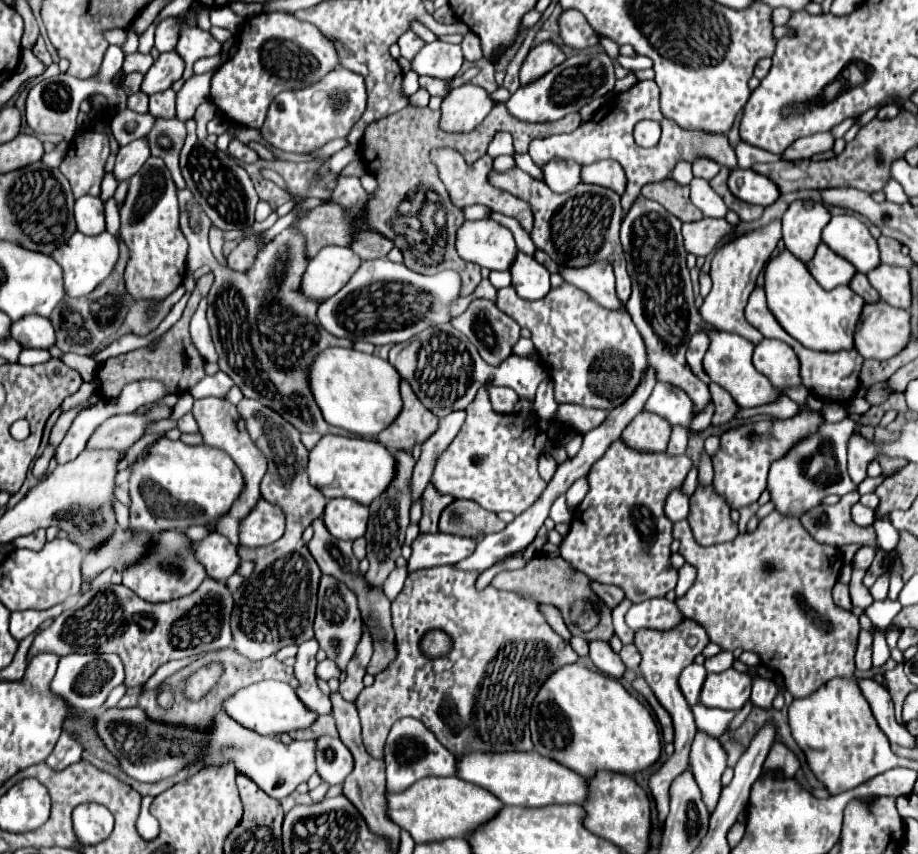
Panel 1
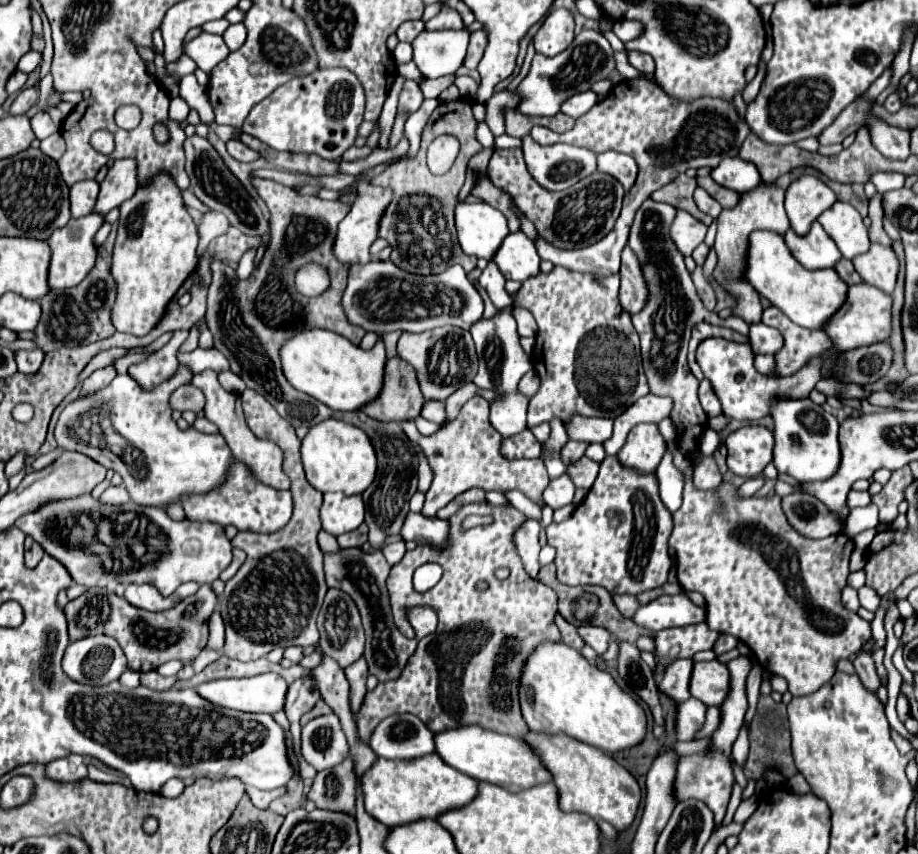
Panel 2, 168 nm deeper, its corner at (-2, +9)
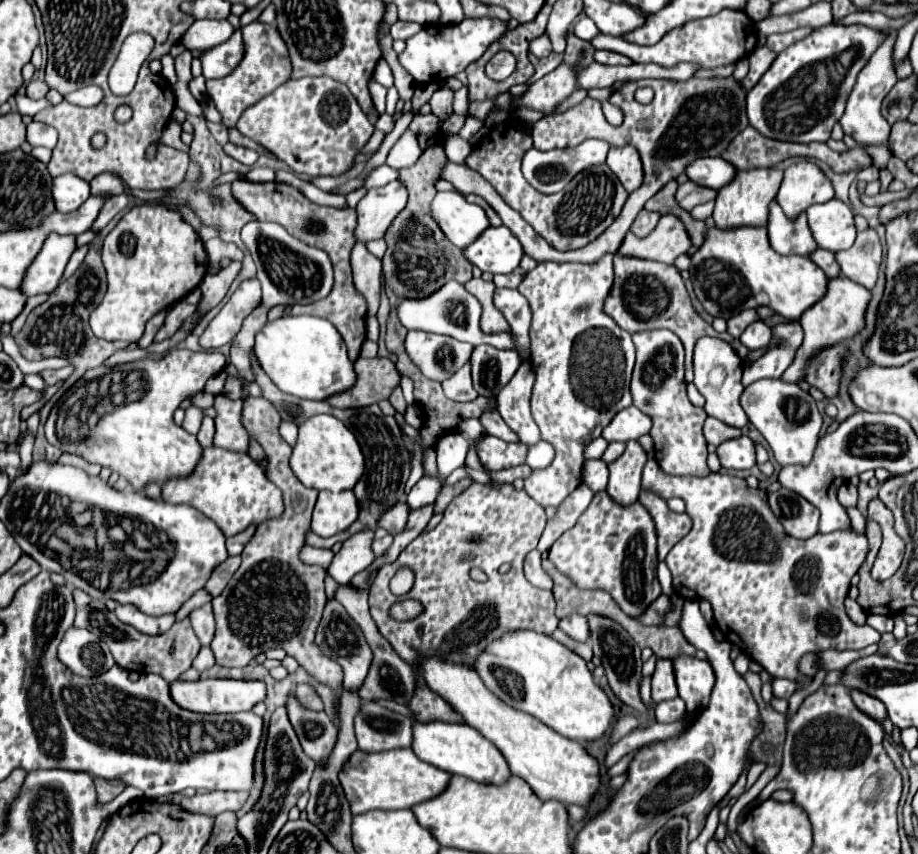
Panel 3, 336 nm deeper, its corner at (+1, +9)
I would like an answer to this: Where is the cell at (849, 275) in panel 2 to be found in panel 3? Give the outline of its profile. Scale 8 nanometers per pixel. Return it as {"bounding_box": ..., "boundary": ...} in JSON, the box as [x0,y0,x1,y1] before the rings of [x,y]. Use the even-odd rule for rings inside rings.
{"bounding_box":[811,249,841,279],"boundary":[[[817,249],[817,253],[813,253],[811,261],[817,263],[831,279],[841,277],[841,267],[839,267],[839,263],[837,263],[837,259],[835,259],[835,255],[833,255],[831,251],[827,251],[827,249]]]}

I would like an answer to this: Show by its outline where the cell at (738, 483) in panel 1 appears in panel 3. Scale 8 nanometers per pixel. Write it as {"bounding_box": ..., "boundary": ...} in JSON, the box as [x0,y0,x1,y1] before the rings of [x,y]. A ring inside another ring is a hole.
{"bounding_box":[717,435,755,469],"boundary":[[[747,435],[729,439],[717,447],[717,455],[725,469],[751,469],[755,465],[755,441]]]}

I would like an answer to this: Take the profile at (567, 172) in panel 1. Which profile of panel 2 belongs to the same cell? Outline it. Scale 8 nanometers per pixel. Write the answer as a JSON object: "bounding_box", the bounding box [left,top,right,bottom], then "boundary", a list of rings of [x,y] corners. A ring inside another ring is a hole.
{"bounding_box":[522,135,598,191],"boundary":[[[528,135],[522,139],[522,151],[524,151],[524,161],[528,167],[528,173],[532,175],[532,179],[538,185],[542,185],[548,191],[564,191],[596,171],[596,157],[598,155],[590,149],[584,149],[584,147],[574,147],[574,145],[564,145],[564,143],[544,147],[544,145],[538,145]]]}

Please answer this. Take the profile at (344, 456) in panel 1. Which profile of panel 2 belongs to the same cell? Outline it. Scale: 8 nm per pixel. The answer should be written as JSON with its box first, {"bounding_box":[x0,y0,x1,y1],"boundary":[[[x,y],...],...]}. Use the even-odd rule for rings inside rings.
{"bounding_box":[302,419,376,495],"boundary":[[[328,419],[320,425],[314,425],[308,429],[306,437],[302,439],[302,465],[306,471],[308,483],[318,489],[320,493],[336,491],[336,493],[348,493],[358,495],[364,489],[370,487],[376,475],[376,453],[368,439],[368,435],[344,421]]]}

